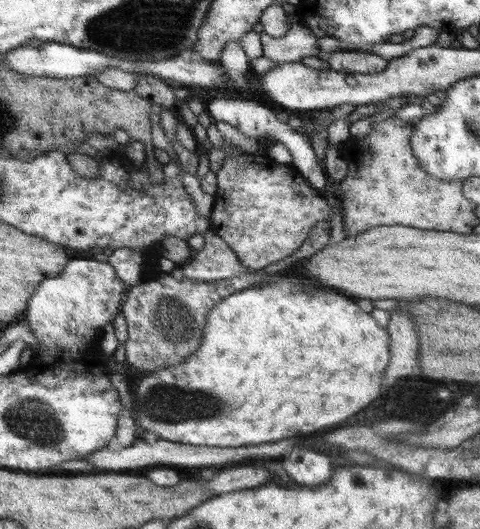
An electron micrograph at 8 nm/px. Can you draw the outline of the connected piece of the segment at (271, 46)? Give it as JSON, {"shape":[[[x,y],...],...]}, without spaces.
{"shape":[[[292,16],[289,22],[290,29],[281,38],[275,38],[263,31],[259,33],[264,56],[279,63],[301,62],[306,56],[318,58],[318,38],[303,26],[299,16]]]}

